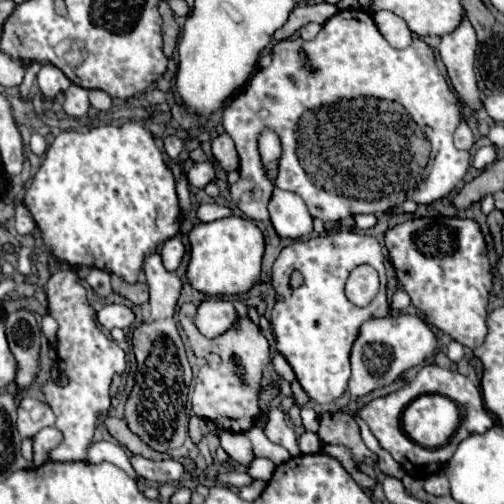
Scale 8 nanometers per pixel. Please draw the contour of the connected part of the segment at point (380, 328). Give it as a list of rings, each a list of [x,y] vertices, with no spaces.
[[[386,316],[368,320],[352,346],[350,364],[352,364],[352,394],[366,396],[378,388],[390,386],[406,370],[420,366],[428,356],[434,354],[438,342],[432,328],[418,316]]]

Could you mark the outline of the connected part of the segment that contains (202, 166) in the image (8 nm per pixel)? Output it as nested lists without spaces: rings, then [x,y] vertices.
[[[206,160],[206,162],[196,162],[192,164],[192,168],[188,170],[188,182],[196,188],[204,188],[208,182],[212,182],[216,178],[216,170],[214,170],[214,162]]]

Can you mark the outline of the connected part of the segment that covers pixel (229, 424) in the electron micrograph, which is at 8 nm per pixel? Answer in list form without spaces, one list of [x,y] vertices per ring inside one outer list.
[[[186,303],[180,307],[180,325],[196,356],[204,356],[206,360],[212,360],[212,356],[214,356],[220,360],[220,364],[214,364],[214,366],[206,364],[204,368],[200,368],[194,390],[192,390],[192,410],[196,416],[214,420],[218,426],[222,426],[226,430],[244,432],[252,426],[254,418],[260,412],[258,410],[258,390],[260,390],[262,370],[270,362],[270,344],[248,316],[240,316],[236,320],[234,328],[228,328],[220,338],[199,340],[199,330],[194,324],[196,308],[197,306],[193,303]]]

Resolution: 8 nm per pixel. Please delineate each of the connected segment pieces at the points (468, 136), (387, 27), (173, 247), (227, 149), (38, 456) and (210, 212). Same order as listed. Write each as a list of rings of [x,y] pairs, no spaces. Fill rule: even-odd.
[[[462,120],[462,122],[458,124],[456,132],[454,132],[454,146],[456,146],[458,150],[469,151],[470,148],[472,148],[472,144],[474,144],[474,134],[472,134],[470,126],[466,124],[466,120]]]
[[[378,10],[374,14],[374,22],[376,22],[380,34],[390,42],[390,46],[406,48],[412,42],[412,32],[400,16],[396,16],[388,10]]]
[[[174,236],[174,238],[170,238],[170,240],[166,240],[164,244],[162,244],[162,250],[160,250],[160,256],[162,256],[162,262],[164,262],[164,266],[168,268],[168,270],[178,270],[180,268],[180,262],[182,262],[182,258],[184,258],[184,244],[182,244],[182,240],[180,240],[180,236]]]
[[[220,134],[218,138],[212,140],[212,154],[226,170],[238,168],[238,152],[234,140],[228,134]]]
[[[50,426],[50,428],[40,430],[32,440],[34,440],[34,466],[40,466],[48,460],[48,452],[54,450],[62,442],[62,432]]]
[[[200,204],[196,208],[196,218],[200,222],[212,222],[212,220],[226,218],[226,216],[230,216],[230,208],[224,208],[218,204]]]

